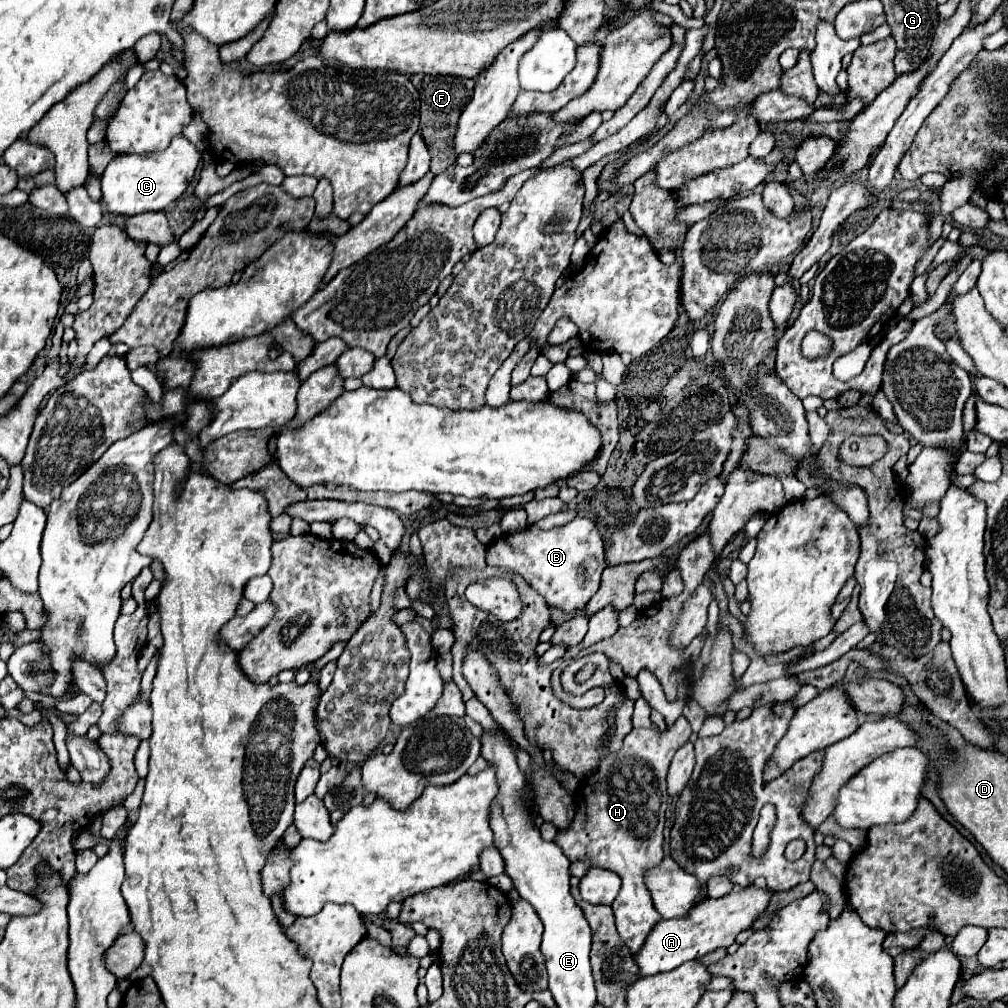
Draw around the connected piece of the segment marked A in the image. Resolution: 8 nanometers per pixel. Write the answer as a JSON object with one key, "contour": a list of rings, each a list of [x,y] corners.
{"contour":[[[747,885],[741,891],[737,893],[731,891],[719,899],[713,899],[713,897],[703,899],[697,907],[693,907],[693,913],[689,913],[689,917],[661,919],[649,933],[641,953],[635,955],[635,963],[639,965],[641,977],[671,971],[681,963],[699,959],[719,947],[727,949],[729,945],[735,943],[735,937],[741,931],[751,929],[751,925],[765,913],[771,899],[773,899],[773,891],[769,887],[761,889],[755,885]]]}

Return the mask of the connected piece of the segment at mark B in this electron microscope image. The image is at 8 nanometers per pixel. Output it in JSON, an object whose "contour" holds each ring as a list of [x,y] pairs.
{"contour":[[[575,517],[567,525],[553,527],[549,531],[531,525],[521,533],[503,535],[487,547],[487,565],[517,571],[535,591],[539,591],[547,605],[559,607],[565,613],[587,605],[587,601],[599,589],[601,573],[607,567],[601,535],[595,523],[583,517]]]}

